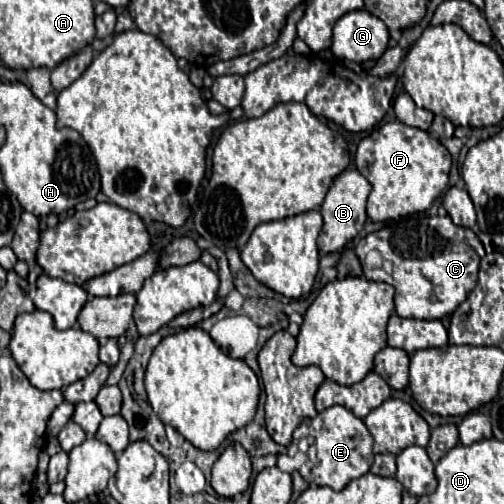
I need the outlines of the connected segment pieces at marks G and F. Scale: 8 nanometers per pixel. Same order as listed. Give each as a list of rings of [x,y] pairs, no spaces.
[[[367,10],[347,12],[333,28],[331,52],[337,58],[363,64],[379,60],[389,44],[387,26]]]
[[[395,120],[377,126],[369,136],[359,142],[355,166],[373,186],[367,200],[367,216],[373,222],[387,222],[431,208],[435,198],[447,188],[451,154],[425,130],[411,128]]]

